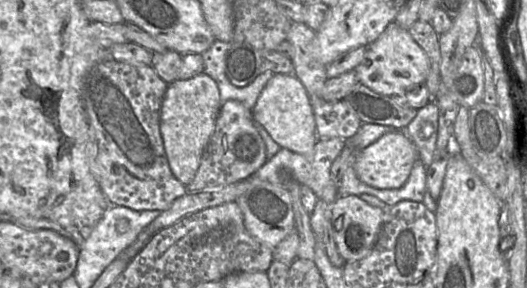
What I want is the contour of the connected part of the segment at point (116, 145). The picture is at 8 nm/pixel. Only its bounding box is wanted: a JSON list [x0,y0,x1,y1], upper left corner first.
[83,56,187,212]

